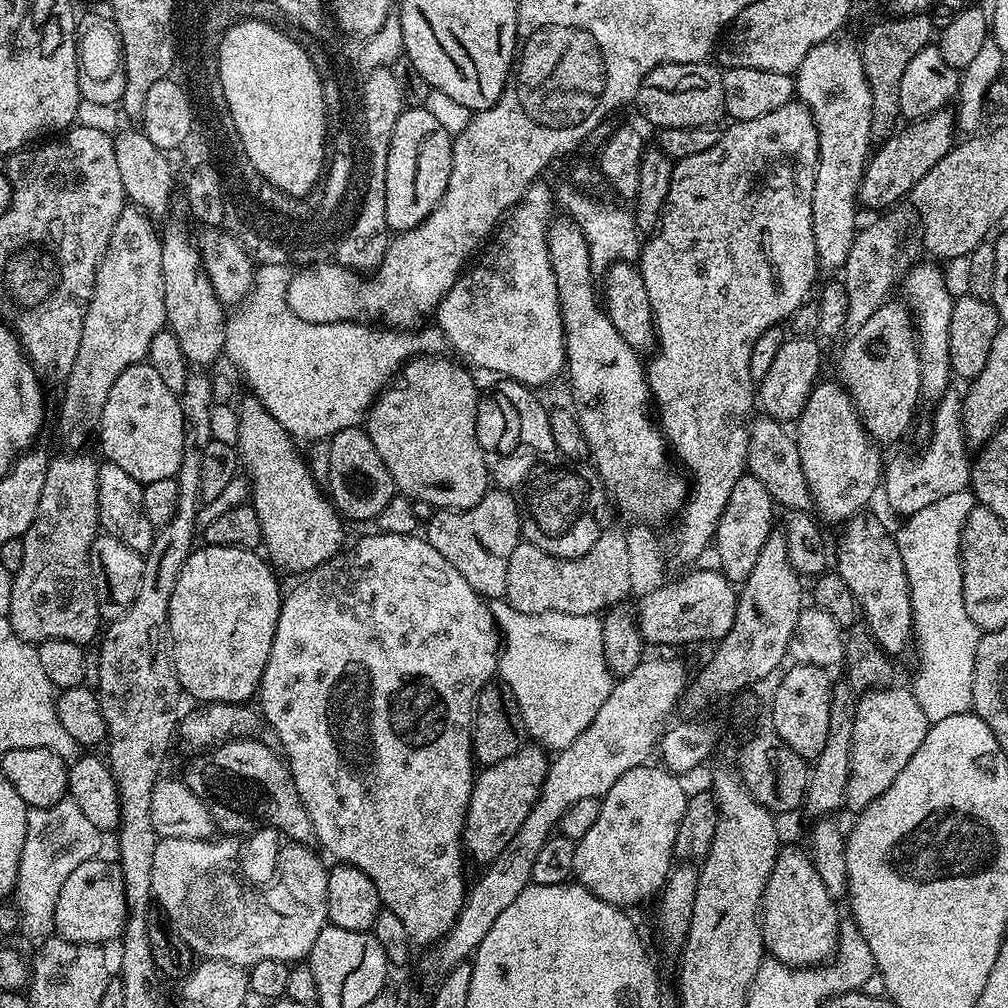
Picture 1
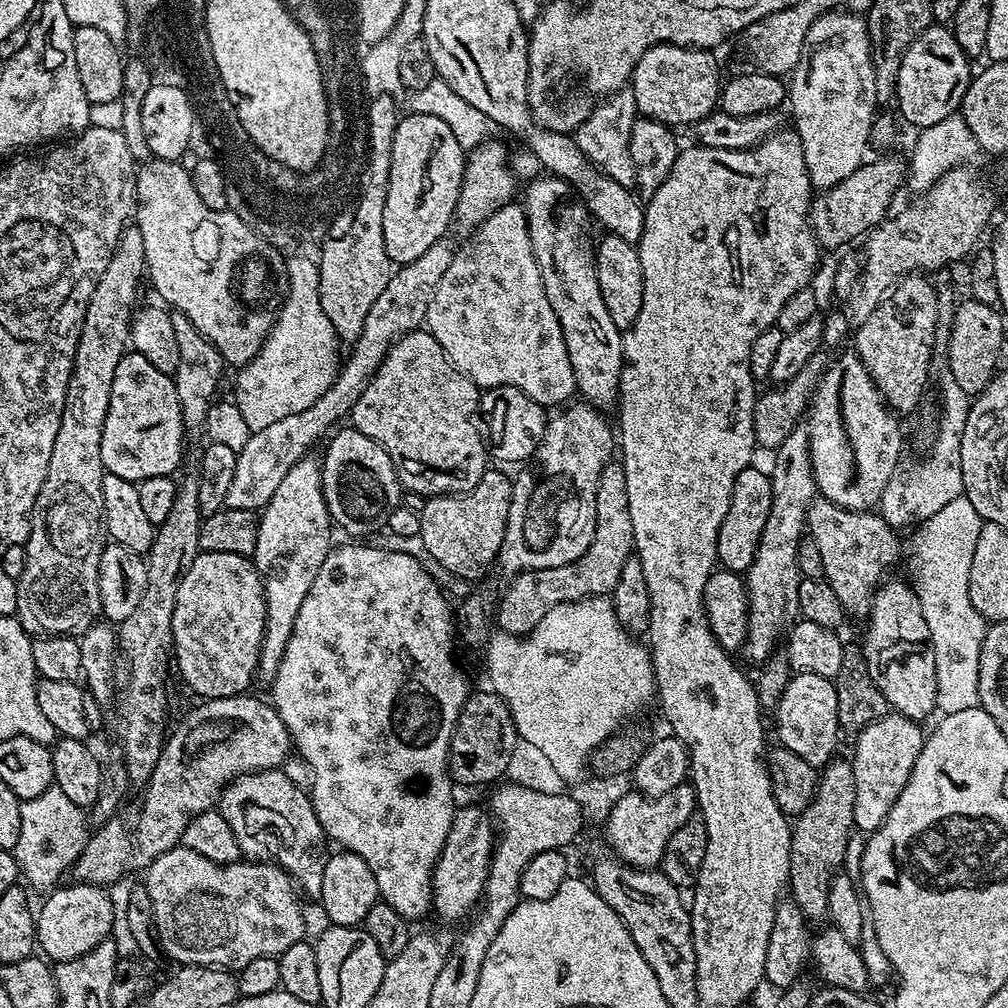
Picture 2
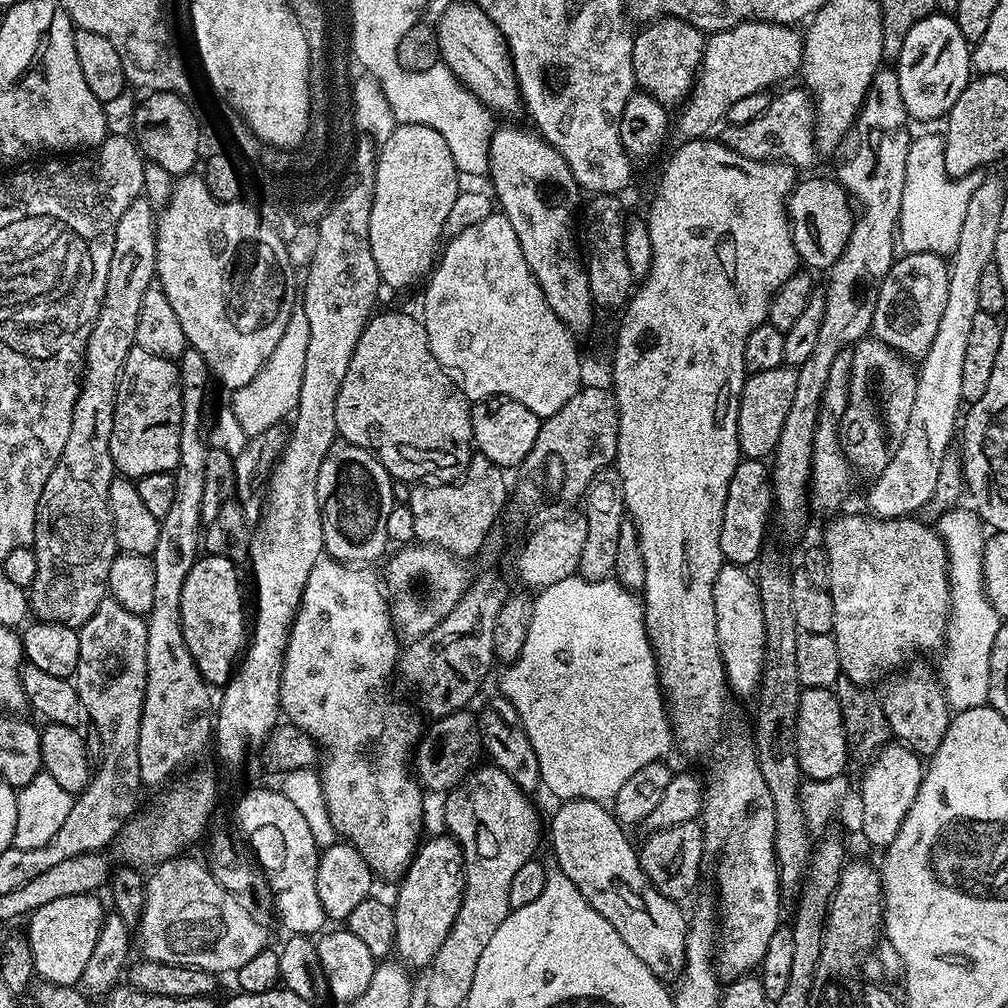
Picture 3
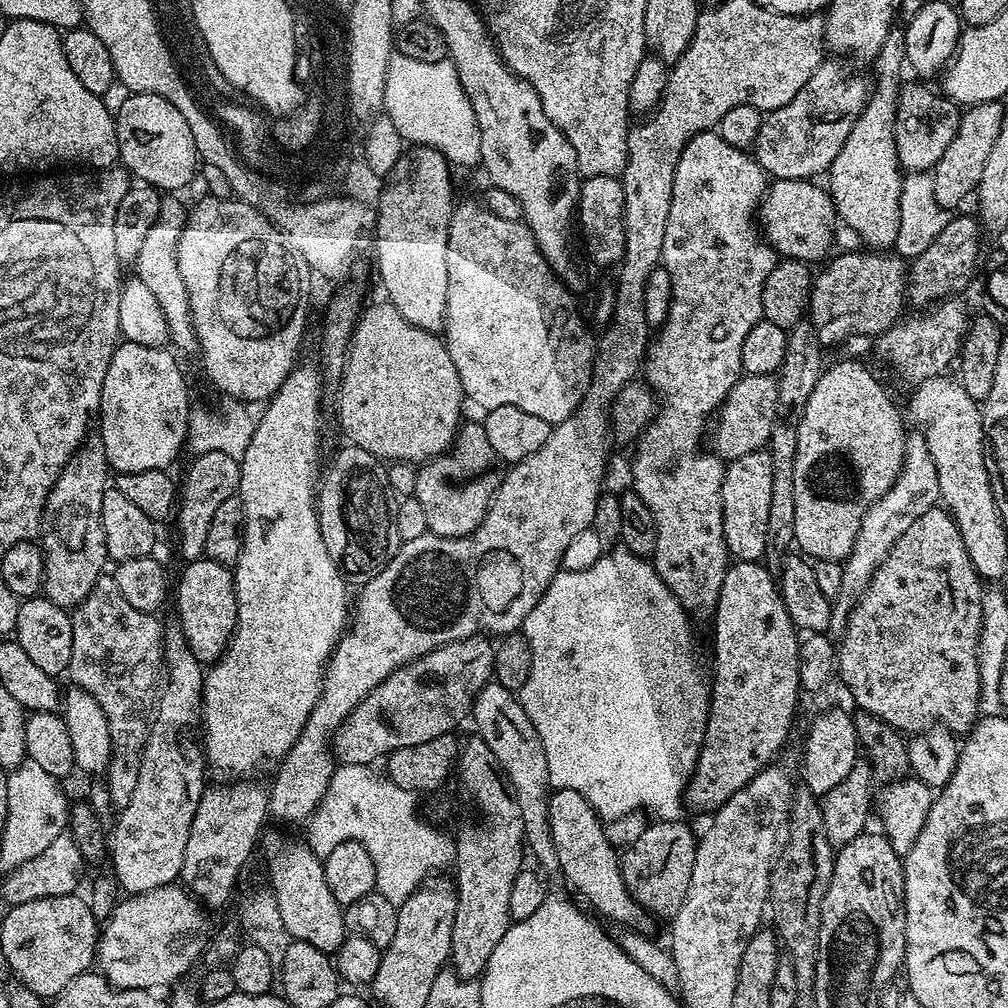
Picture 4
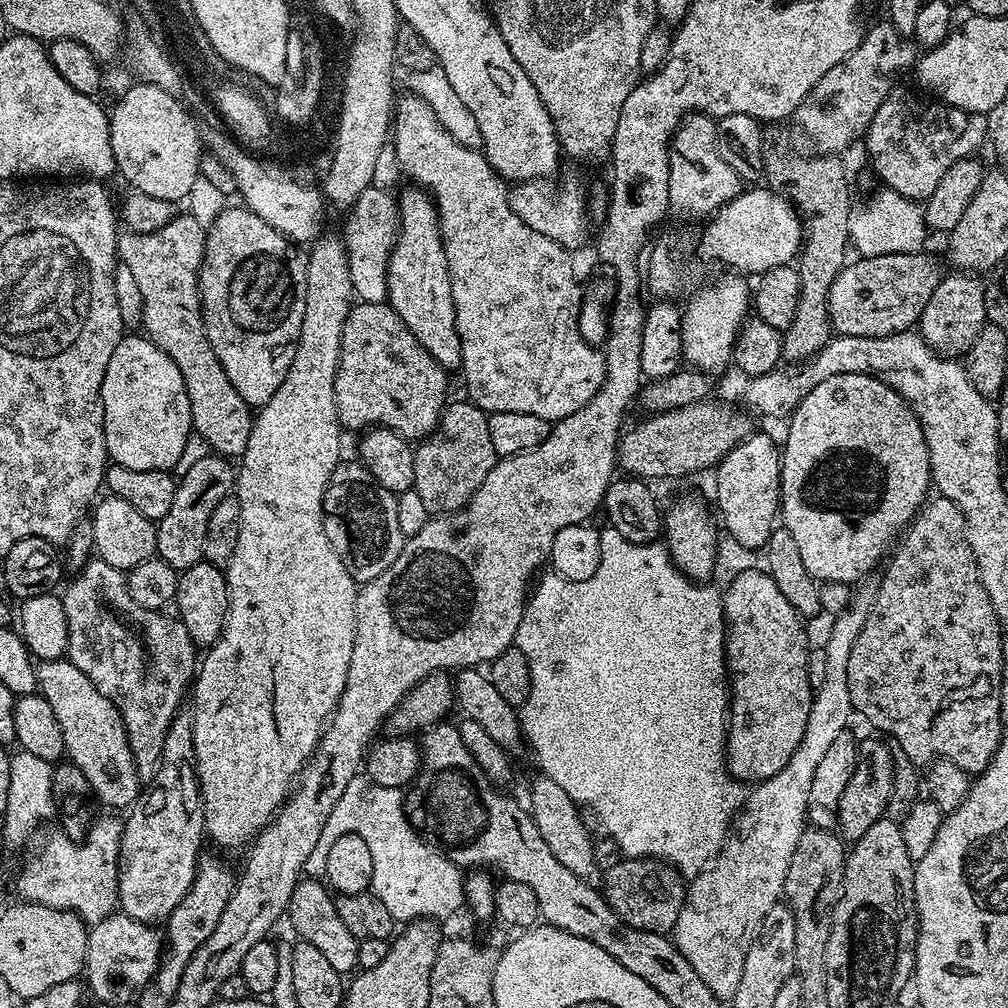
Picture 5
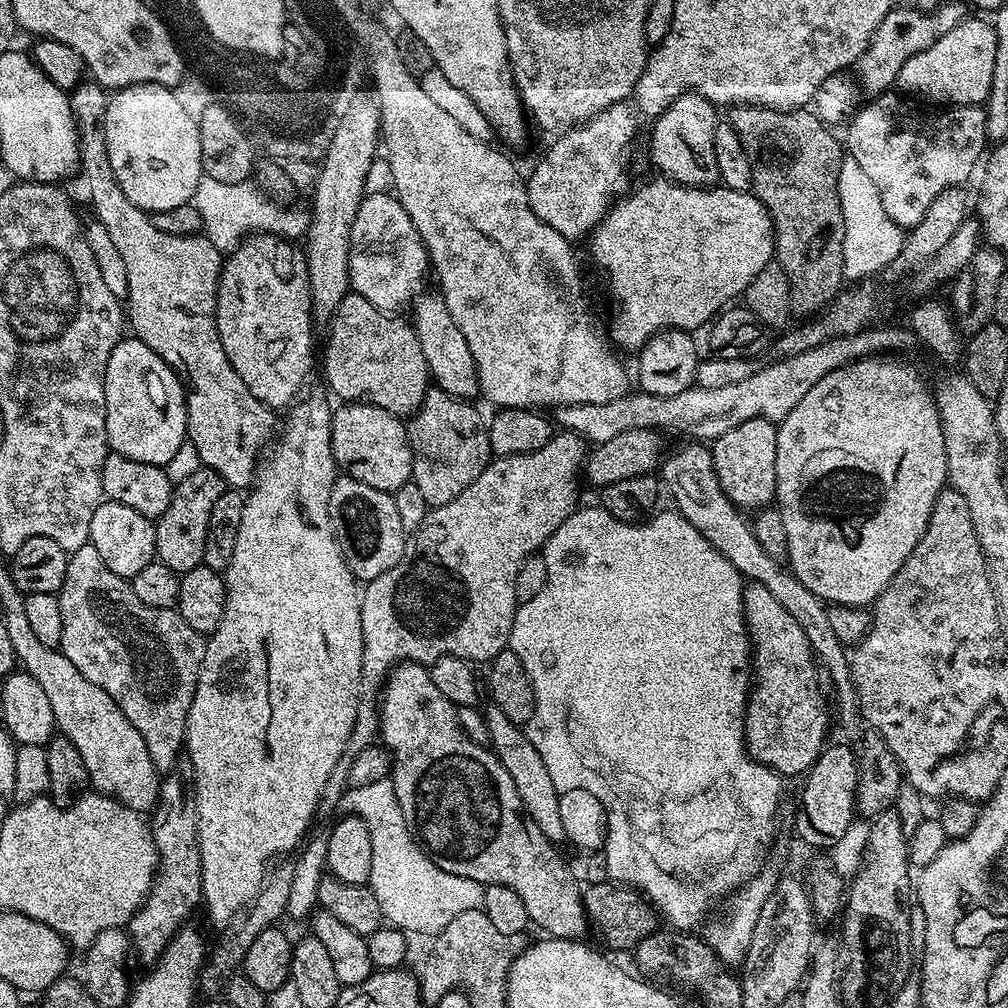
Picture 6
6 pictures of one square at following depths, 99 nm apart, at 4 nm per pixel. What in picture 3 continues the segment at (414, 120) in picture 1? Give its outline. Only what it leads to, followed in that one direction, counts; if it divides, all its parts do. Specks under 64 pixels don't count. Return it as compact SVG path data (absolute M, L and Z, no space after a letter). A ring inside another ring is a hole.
M401 123L383 141L370 221L370 250L387 287L412 288L433 271L442 248L440 239L446 236L446 220L462 191L460 180L448 140L438 130Z

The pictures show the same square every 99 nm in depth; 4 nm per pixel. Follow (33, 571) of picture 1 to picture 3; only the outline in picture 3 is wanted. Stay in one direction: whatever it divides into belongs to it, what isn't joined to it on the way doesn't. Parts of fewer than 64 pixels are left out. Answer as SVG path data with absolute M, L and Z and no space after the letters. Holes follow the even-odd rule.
M141 198L130 202L130 206L122 210L122 218L118 218L118 226L114 230L114 254L110 254L106 290L100 300L98 318L86 342L84 370L80 381L80 393L72 411L70 435L66 438L66 446L62 446L62 454L54 470L50 470L50 478L46 478L46 486L36 507L34 551L38 570L34 574L32 587L27 589L28 607L36 620L65 624L79 629L106 598L110 566L113 558L118 555L116 539L112 536L112 522L108 515L108 491L110 482L114 479L110 434L116 405L116 384L120 380L120 371L126 362L126 354L130 354L134 346L142 294L146 294L148 287L156 280L157 219L157 209L152 209L152 204L147 198Z

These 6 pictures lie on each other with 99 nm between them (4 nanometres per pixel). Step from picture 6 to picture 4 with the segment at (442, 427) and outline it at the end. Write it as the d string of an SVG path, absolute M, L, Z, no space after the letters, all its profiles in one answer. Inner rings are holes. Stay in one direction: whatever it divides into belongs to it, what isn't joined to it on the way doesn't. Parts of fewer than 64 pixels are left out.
M461 423L456 442L436 459L421 463L418 468L418 486L415 496L422 502L426 513L426 526L434 536L465 536L484 521L492 495L501 482L499 475L492 473L498 457L486 438L483 423Z

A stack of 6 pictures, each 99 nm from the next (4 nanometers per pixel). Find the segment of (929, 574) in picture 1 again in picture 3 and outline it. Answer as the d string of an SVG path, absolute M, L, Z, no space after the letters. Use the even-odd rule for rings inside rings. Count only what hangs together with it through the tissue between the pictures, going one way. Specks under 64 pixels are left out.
M955 506L940 516L938 520L938 531L944 540L944 545L948 551L948 581L952 587L952 610L948 614L948 634L946 637L946 647L943 649L944 655L944 676L942 672L942 683L944 685L944 696L948 699L949 709L956 712L965 712L971 708L982 708L989 703L988 691L990 690L990 654L994 650L994 638L998 638L998 630L1000 629L1002 618L994 610L994 606L988 600L988 595L984 589L984 541L986 539L986 525L979 515L971 507L962 508L963 506Z

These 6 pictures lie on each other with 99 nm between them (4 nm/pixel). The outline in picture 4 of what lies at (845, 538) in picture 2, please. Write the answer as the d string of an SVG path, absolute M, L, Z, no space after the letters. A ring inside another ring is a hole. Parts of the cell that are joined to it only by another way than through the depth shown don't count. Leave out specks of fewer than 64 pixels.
M935 506L918 518L900 538L896 545L889 550L887 558L878 566L876 574L866 586L860 599L857 600L849 614L848 624L845 626L842 639L838 644L838 676L844 679L852 700L859 711L869 712L901 734L915 734L923 732L925 728L937 724L950 729L957 734L971 732L973 724L978 719L980 706L980 682L978 679L978 649L980 647L980 601L982 599L982 578L977 575L976 568L970 562L970 554L966 554L966 546L962 542L962 534L958 530L956 521L943 507Z

